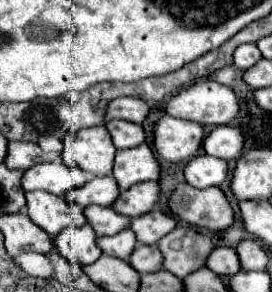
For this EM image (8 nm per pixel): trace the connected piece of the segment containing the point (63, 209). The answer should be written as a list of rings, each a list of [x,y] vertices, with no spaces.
[[[48,191],[26,193],[26,207],[32,223],[36,223],[52,237],[64,231],[68,225],[72,225],[74,215],[76,215],[76,225],[86,223],[86,217],[82,217],[82,209],[70,205],[64,197],[50,195]]]

